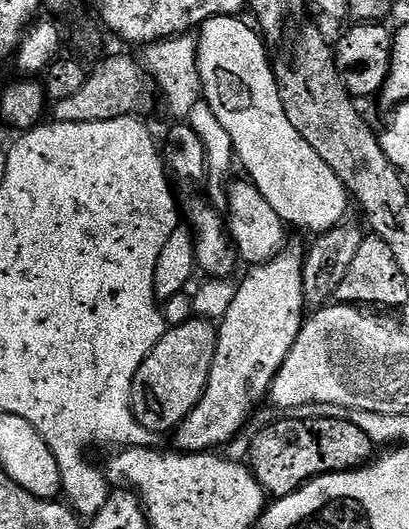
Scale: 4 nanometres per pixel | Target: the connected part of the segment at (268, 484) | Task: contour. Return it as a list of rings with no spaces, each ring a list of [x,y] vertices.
[[[283,416],[280,422],[275,422],[272,426],[267,426],[255,439],[251,442],[251,459],[249,459],[249,465],[251,468],[251,473],[254,474],[257,481],[263,485],[264,491],[272,499],[284,498],[289,496],[293,492],[297,492],[301,487],[304,486],[306,482],[310,482],[312,478],[319,478],[323,474],[335,474],[339,470],[349,470],[352,468],[362,467],[364,464],[370,463],[372,461],[373,455],[376,453],[377,447],[374,442],[369,440],[369,436],[365,436],[365,432],[361,432],[361,428],[357,428],[357,424],[351,422],[350,417],[339,416],[343,418],[295,418],[299,416]]]

